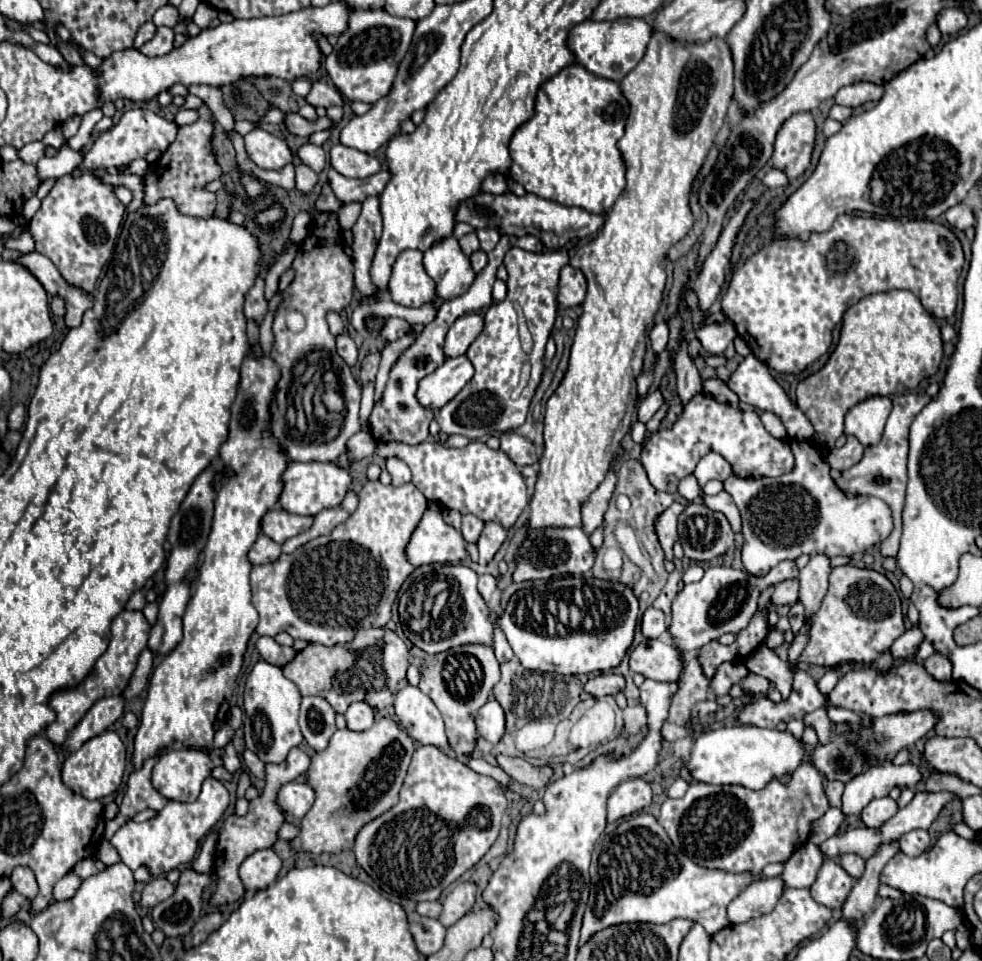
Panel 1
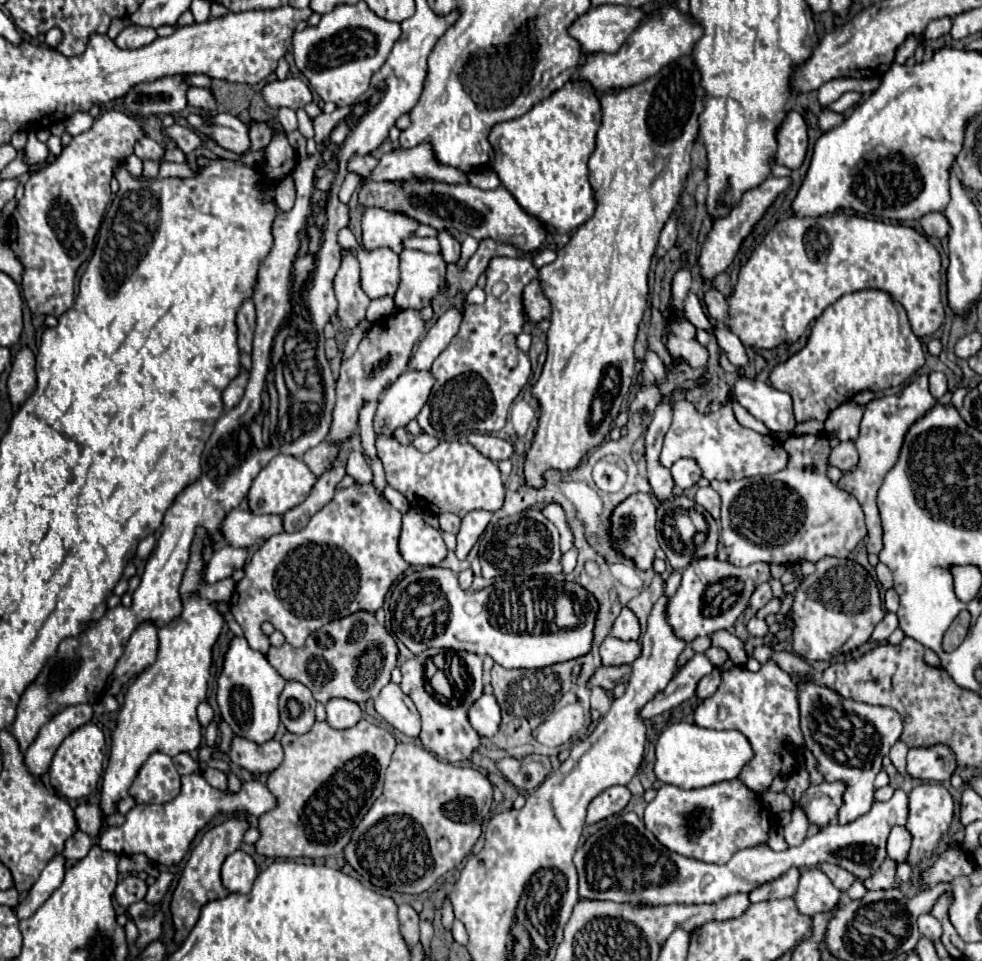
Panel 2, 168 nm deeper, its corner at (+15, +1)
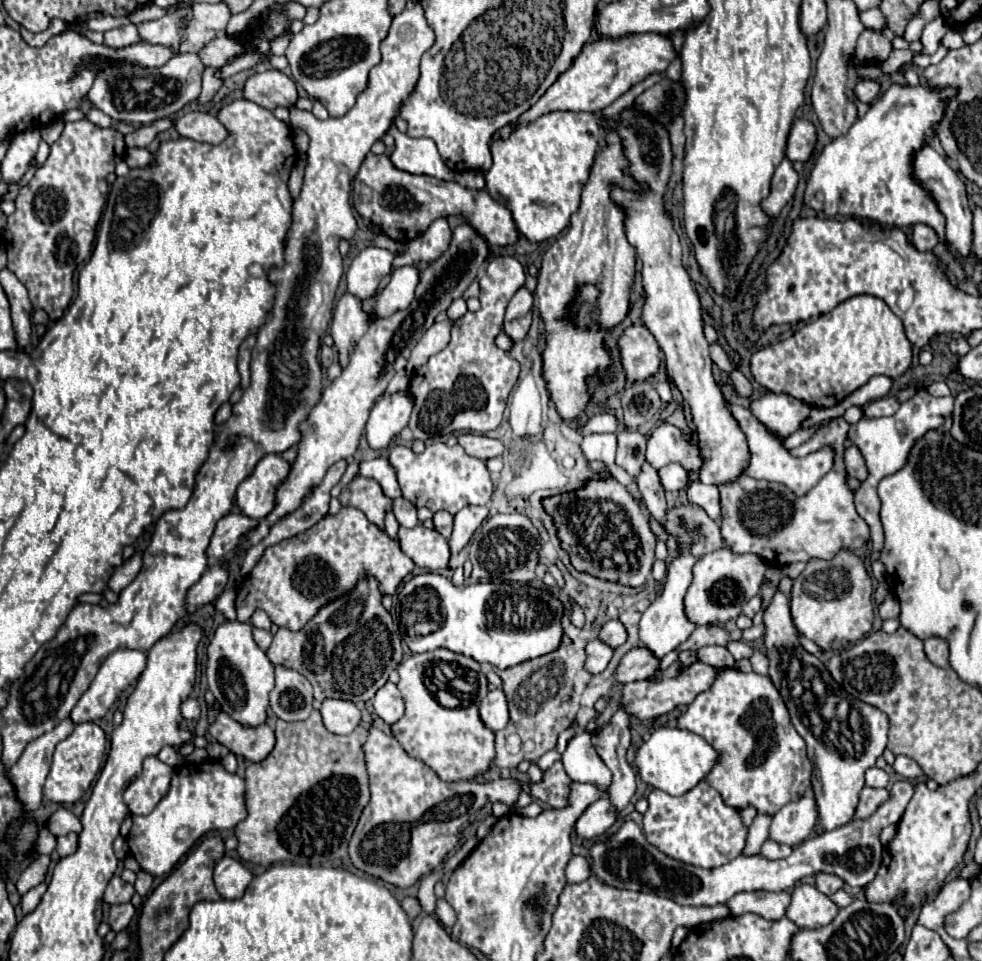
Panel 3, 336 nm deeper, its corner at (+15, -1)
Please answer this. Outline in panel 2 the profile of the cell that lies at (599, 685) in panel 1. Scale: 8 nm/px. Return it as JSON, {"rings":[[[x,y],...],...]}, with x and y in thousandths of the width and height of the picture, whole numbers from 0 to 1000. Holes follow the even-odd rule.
{"rings":[[[631,691],[631,693],[611,693],[611,697],[607,697],[607,701],[603,703],[603,710],[599,710],[599,714],[613,714],[615,718],[625,718],[627,712],[637,712],[642,708],[642,699],[644,693],[642,691]]]}

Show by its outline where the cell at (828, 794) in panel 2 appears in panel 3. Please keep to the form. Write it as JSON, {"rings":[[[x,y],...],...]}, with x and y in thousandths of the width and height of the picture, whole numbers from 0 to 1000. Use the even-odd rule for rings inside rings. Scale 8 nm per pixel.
{"rings":[[[821,824],[815,832],[800,837],[794,845],[790,845],[784,857],[784,872],[794,878],[813,880],[825,870],[831,855],[831,830],[827,824]]]}

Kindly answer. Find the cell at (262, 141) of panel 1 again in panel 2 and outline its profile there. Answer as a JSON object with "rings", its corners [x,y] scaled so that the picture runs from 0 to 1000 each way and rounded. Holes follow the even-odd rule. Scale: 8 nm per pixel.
{"rings":[[[196,117],[191,121],[191,129],[206,142],[218,146],[222,152],[236,156],[236,158],[248,158],[255,152],[255,144],[253,144],[253,133],[246,129],[244,123],[236,121],[236,119],[202,119]]]}

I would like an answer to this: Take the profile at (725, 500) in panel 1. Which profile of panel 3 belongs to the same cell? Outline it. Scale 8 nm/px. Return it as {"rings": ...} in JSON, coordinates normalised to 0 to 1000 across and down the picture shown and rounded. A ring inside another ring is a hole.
{"rings":[[[705,502],[701,506],[701,520],[713,529],[719,531],[719,535],[725,541],[733,541],[733,516],[731,516],[731,508],[727,504],[719,506],[715,502]]]}

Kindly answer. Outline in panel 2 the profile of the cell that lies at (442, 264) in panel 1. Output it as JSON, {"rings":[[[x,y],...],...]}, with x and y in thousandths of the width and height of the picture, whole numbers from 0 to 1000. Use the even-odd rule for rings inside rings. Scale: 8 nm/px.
{"rings":[[[426,260],[407,262],[407,293],[401,306],[405,320],[438,318],[440,308],[454,293],[454,273],[448,264],[432,264]]]}

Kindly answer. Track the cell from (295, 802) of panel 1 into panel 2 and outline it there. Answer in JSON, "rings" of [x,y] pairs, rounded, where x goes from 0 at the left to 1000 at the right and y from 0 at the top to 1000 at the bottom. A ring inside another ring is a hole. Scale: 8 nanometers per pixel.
{"rings":[[[198,803],[191,807],[185,807],[185,822],[183,826],[171,837],[141,837],[128,847],[128,855],[120,862],[110,862],[104,872],[102,880],[106,884],[114,884],[120,889],[147,889],[153,897],[161,901],[179,901],[187,893],[187,889],[193,884],[193,878],[202,864],[206,864],[216,851],[222,847],[251,847],[251,849],[265,849],[281,839],[281,830],[277,830],[275,822],[261,812],[246,814],[246,820],[242,824],[234,822],[222,822],[216,820],[206,803]]]}

